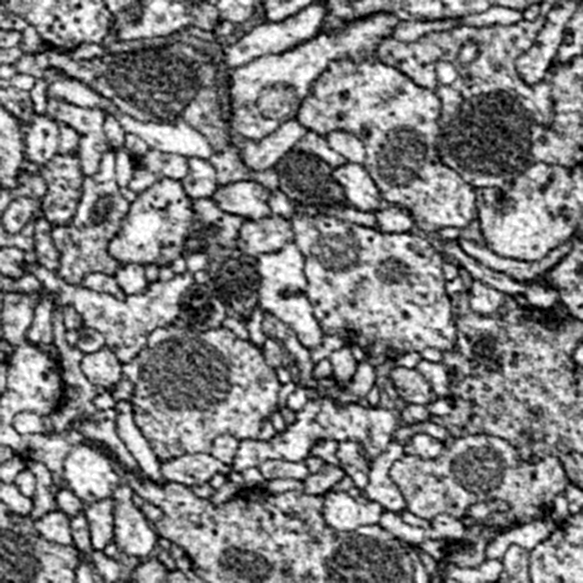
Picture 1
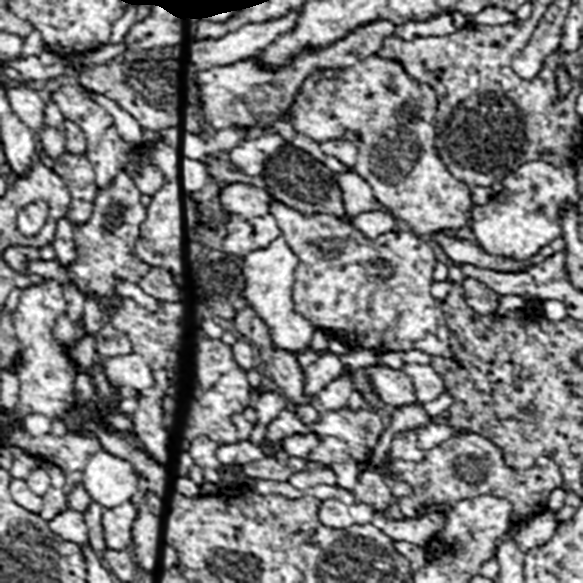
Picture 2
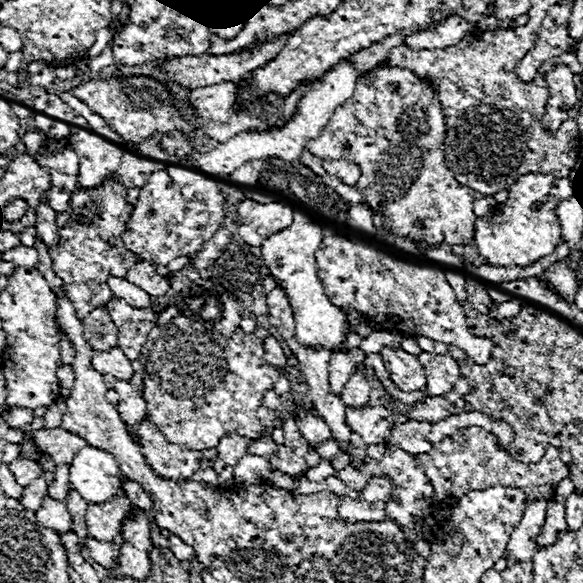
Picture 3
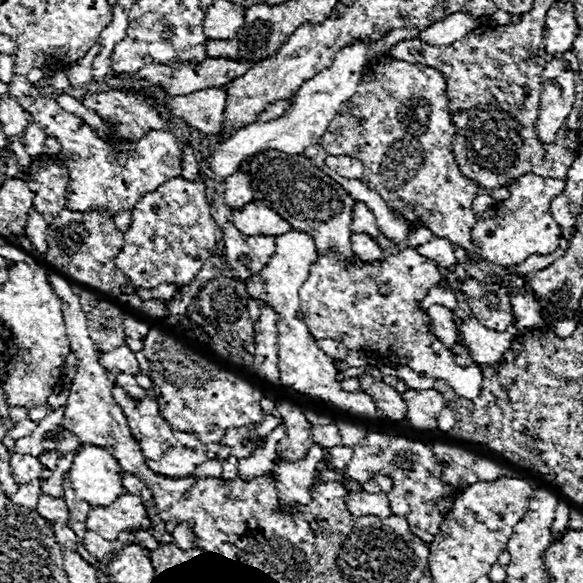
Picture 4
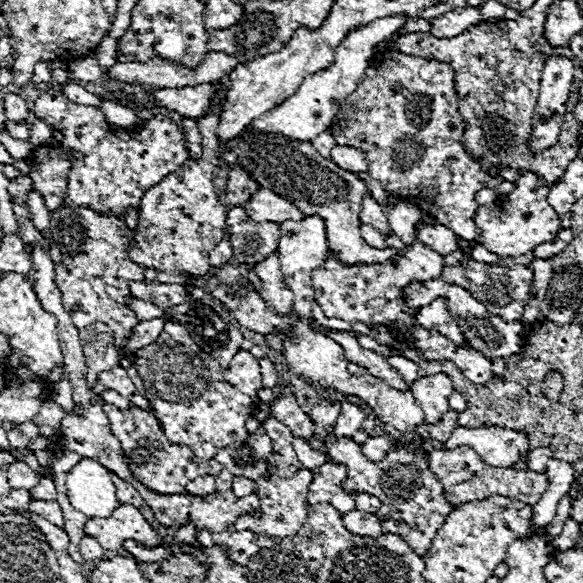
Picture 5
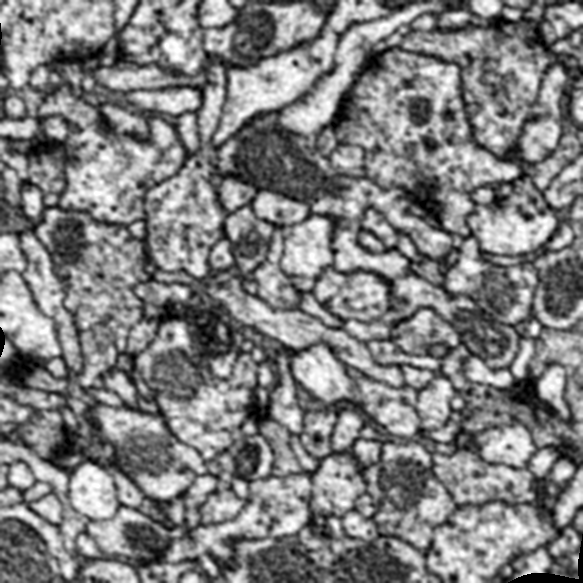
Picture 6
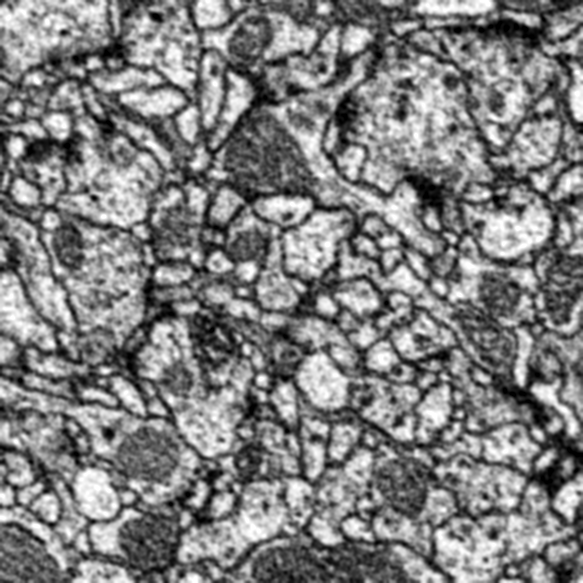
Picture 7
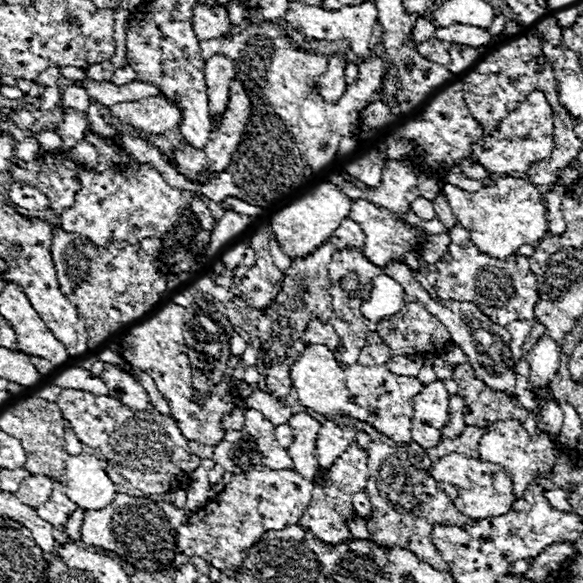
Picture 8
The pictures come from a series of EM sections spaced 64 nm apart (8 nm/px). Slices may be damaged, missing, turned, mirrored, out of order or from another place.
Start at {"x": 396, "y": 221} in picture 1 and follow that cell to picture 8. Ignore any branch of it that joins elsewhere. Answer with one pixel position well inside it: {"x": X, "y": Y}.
{"x": 306, "y": 294}

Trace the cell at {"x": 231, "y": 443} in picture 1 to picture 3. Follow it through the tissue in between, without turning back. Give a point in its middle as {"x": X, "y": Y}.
{"x": 231, "y": 448}

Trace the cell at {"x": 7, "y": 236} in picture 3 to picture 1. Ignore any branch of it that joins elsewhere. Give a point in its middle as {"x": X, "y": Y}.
{"x": 10, "y": 262}

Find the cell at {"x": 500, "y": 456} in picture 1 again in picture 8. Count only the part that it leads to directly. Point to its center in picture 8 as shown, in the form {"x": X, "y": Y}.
{"x": 484, "y": 489}

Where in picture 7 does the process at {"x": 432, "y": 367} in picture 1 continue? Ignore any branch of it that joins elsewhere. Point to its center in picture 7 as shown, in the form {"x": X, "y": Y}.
{"x": 434, "y": 413}

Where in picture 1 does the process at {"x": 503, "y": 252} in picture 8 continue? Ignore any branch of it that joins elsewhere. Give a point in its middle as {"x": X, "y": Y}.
{"x": 543, "y": 209}

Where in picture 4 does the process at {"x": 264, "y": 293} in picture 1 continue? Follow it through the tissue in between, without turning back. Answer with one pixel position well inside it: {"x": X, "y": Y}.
{"x": 300, "y": 363}

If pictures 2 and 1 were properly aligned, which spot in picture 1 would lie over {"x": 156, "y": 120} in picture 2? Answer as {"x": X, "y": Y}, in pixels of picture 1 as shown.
{"x": 141, "y": 118}

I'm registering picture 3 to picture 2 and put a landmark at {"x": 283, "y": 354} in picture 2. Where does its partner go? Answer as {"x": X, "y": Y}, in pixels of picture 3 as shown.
{"x": 312, "y": 342}

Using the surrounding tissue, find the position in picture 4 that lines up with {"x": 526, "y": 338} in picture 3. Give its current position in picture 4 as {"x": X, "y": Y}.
{"x": 514, "y": 367}

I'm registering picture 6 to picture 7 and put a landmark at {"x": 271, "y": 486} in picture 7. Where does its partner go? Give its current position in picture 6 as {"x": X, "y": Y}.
{"x": 271, "y": 486}

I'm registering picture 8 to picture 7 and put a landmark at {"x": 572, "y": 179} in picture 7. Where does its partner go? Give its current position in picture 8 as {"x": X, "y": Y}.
{"x": 566, "y": 170}

